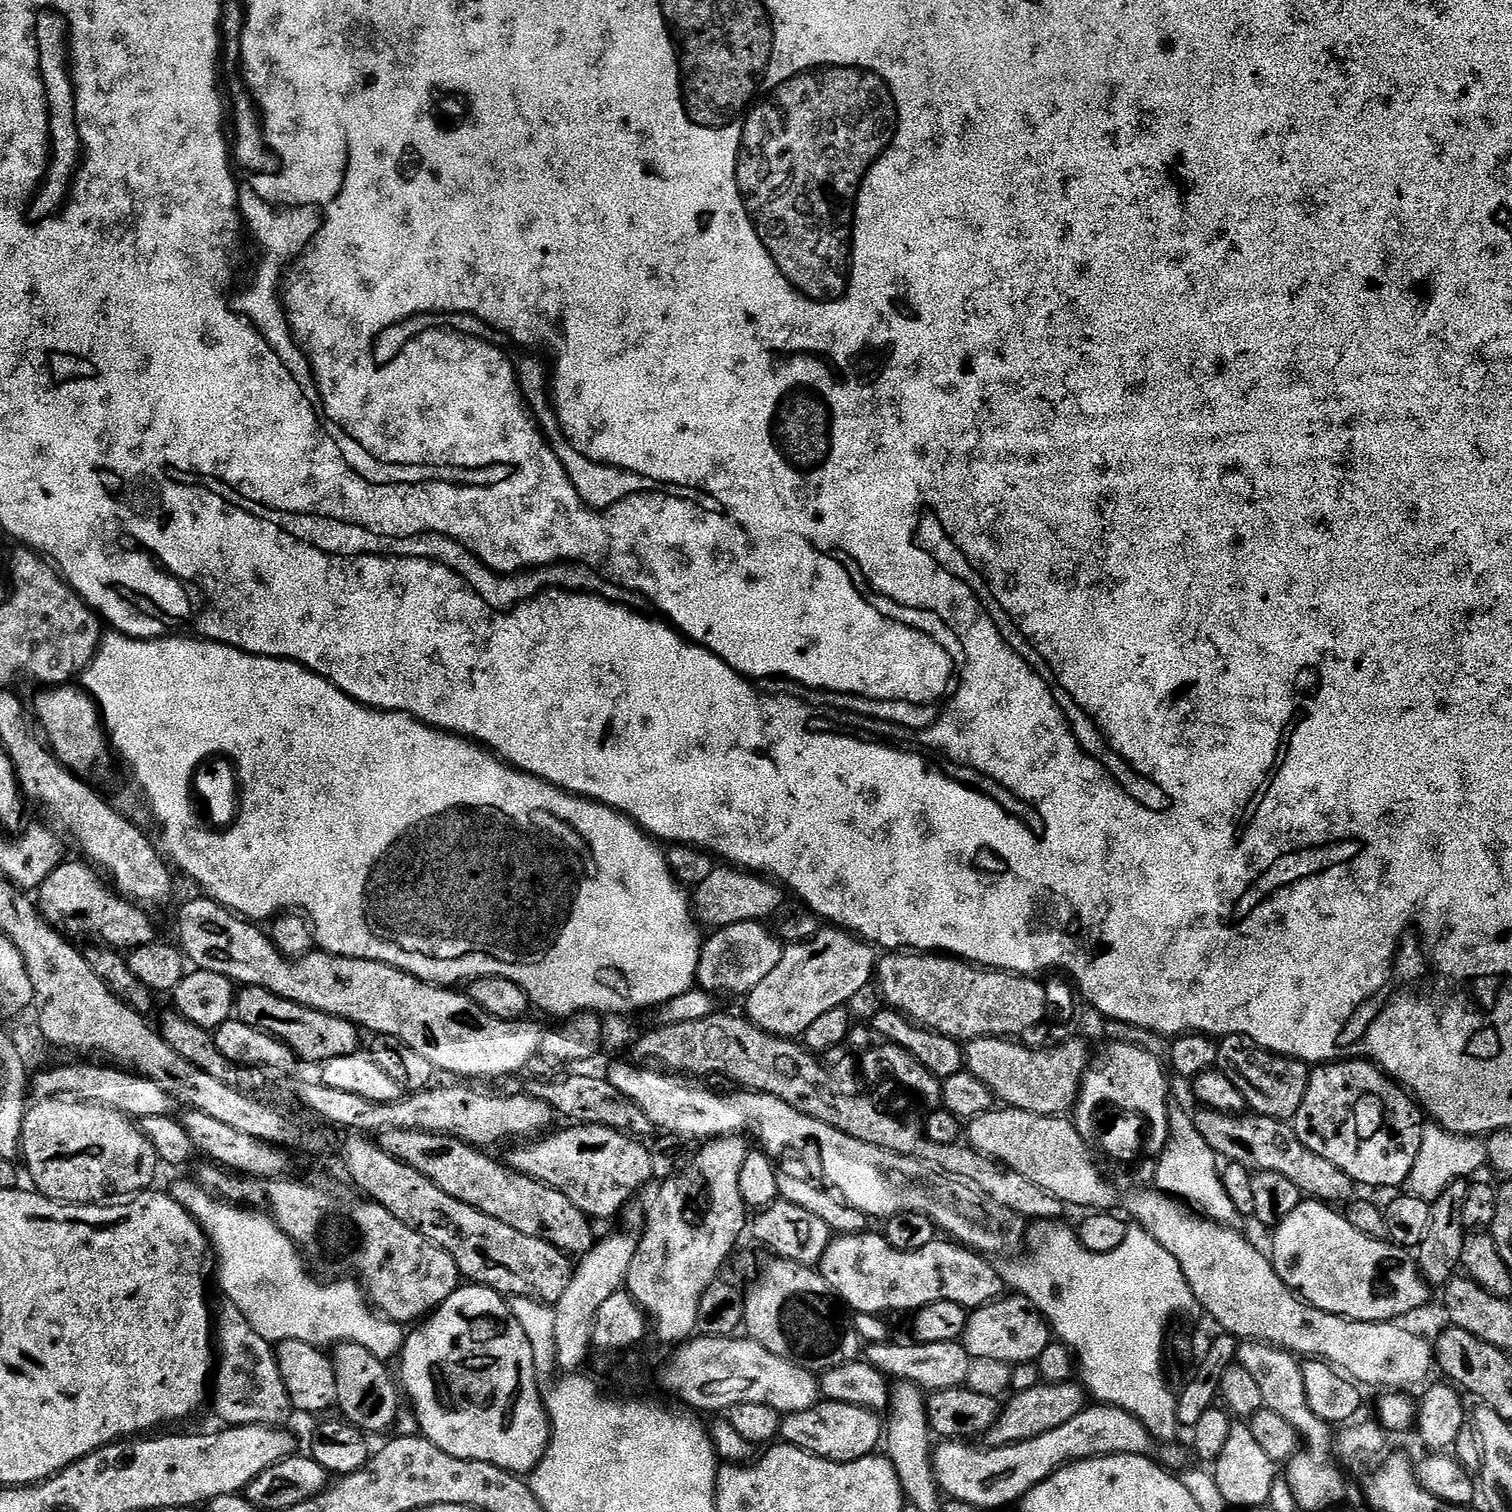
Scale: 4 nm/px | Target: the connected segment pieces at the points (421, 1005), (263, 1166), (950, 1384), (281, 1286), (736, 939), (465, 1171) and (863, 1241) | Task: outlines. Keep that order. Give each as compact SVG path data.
M200 898L204 900L188 900L180 908L180 940L178 939L179 947L184 949L184 954L188 958L189 965L193 969L209 972L210 974L222 974L226 978L230 978L233 984L237 986L247 986L249 988L264 988L268 992L273 992L276 996L281 996L287 1000L293 1000L296 1004L301 1004L307 1008L313 1008L319 1012L325 1012L331 1016L337 1016L343 1020L349 1020L351 1024L359 1026L361 1029L369 1028L372 1034L376 1036L393 1036L402 1042L406 1042L406 1046L410 1046L410 1050L418 1050L418 1054L422 1054L422 1058L426 1058L426 1062L432 1064L433 1069L444 1072L453 1072L456 1076L473 1076L476 1080L496 1080L499 1076L512 1076L515 1072L520 1072L532 1059L537 1059L540 1050L540 1039L542 1037L542 1028L536 1024L528 1024L529 1022L517 1022L514 1020L499 1020L490 1014L486 1014L475 1002L469 998L467 994L460 990L453 990L448 986L437 986L420 980L416 976L411 976L409 972L403 972L401 968L395 968L389 964L383 964L377 960L359 960L358 958L346 958L345 956L331 956L329 952L323 950L313 950L307 956L300 957L299 960L290 960L284 956L276 948L275 941L267 931L264 932L259 923L245 920L243 916L236 915L230 908L218 903L211 898Z
M187 1109L185 1115L179 1117L179 1122L194 1142L197 1151L204 1152L207 1159L221 1167L234 1171L239 1175L253 1176L256 1179L281 1179L289 1172L290 1160L284 1151L277 1145L262 1142L260 1139L253 1138L248 1134L239 1133L238 1130L231 1129L230 1126L223 1125L216 1118L202 1114L196 1109Z
M934 1342L933 1344L868 1344L866 1359L885 1376L893 1381L908 1381L923 1390L941 1392L947 1388L959 1388L967 1385L972 1357L960 1342Z
M195 1179L178 1181L170 1188L170 1195L197 1220L208 1236L208 1243L214 1249L215 1263L220 1263L220 1288L224 1291L223 1299L238 1306L254 1330L273 1345L281 1344L283 1340L310 1342L317 1346L357 1344L366 1346L370 1354L385 1362L395 1361L403 1352L405 1329L395 1320L377 1315L365 1289L355 1279L340 1278L335 1282L321 1282L317 1279L306 1267L296 1243L276 1224L267 1211L230 1204L227 1200L206 1191Z
M759 920L734 922L725 928L715 929L713 936L703 941L700 961L696 967L696 984L713 994L729 992L732 996L747 997L749 992L782 962L785 945L767 923Z
M392 1129L383 1133L378 1143L394 1158L430 1178L430 1182L446 1190L446 1194L458 1198L458 1202L466 1202L466 1206L474 1206L474 1210L482 1210L482 1214L490 1214L490 1218L498 1218L498 1222L506 1222L506 1226L514 1226L514 1230L530 1238L542 1238L561 1252L567 1252L569 1257L585 1256L598 1240L592 1232L592 1220L578 1210L566 1194L515 1172L507 1163L500 1161L499 1164L488 1156L492 1154L458 1138L437 1132Z
M871 1230L851 1233L850 1240L853 1249L846 1249L845 1260L840 1260L836 1253L840 1248L839 1239L833 1238L828 1243L829 1253L820 1261L818 1271L853 1313L865 1312L871 1316L880 1316L884 1312L915 1314L934 1302L954 1302L967 1310L975 1310L1005 1295L1006 1285L1000 1277L1000 1268L992 1265L995 1263L981 1253L951 1239L931 1240L922 1246L922 1250L913 1252L894 1250L887 1235L876 1237Z

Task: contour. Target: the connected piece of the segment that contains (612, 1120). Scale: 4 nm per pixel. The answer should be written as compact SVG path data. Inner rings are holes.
M572 1076L568 1084L564 1080L532 1080L526 1088L527 1095L545 1100L557 1117L565 1116L568 1122L576 1124L597 1124L610 1126L619 1132L629 1133L637 1138L648 1138L654 1132L650 1118L622 1090L617 1090L606 1078L596 1076Z

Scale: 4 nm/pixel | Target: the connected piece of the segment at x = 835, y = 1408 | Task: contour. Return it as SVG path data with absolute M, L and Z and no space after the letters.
M824 1400L810 1410L787 1413L780 1422L779 1439L827 1460L843 1464L854 1462L863 1456L873 1455L881 1447L882 1420L876 1416L879 1415L870 1408Z

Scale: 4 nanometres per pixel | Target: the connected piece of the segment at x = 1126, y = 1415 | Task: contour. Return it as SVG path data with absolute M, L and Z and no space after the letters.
M1092 1404L1070 1422L1024 1443L998 1448L970 1445L957 1440L939 1443L933 1451L934 1472L945 1495L970 1502L981 1510L988 1510L1019 1503L1029 1490L1036 1488L1067 1464L1100 1456L1151 1457L1156 1439L1149 1434L1141 1420L1134 1418L1129 1411L1120 1407Z

